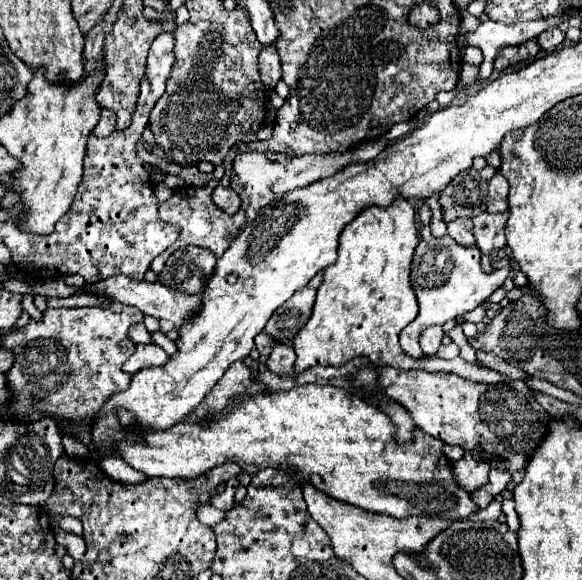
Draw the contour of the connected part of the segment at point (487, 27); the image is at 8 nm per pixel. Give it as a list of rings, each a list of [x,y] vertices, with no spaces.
[[[541,18],[535,22],[517,22],[517,24],[501,24],[501,22],[483,22],[475,32],[465,36],[467,46],[479,46],[483,54],[497,54],[505,46],[523,44],[527,40],[537,38],[543,30],[557,26],[561,18]]]

